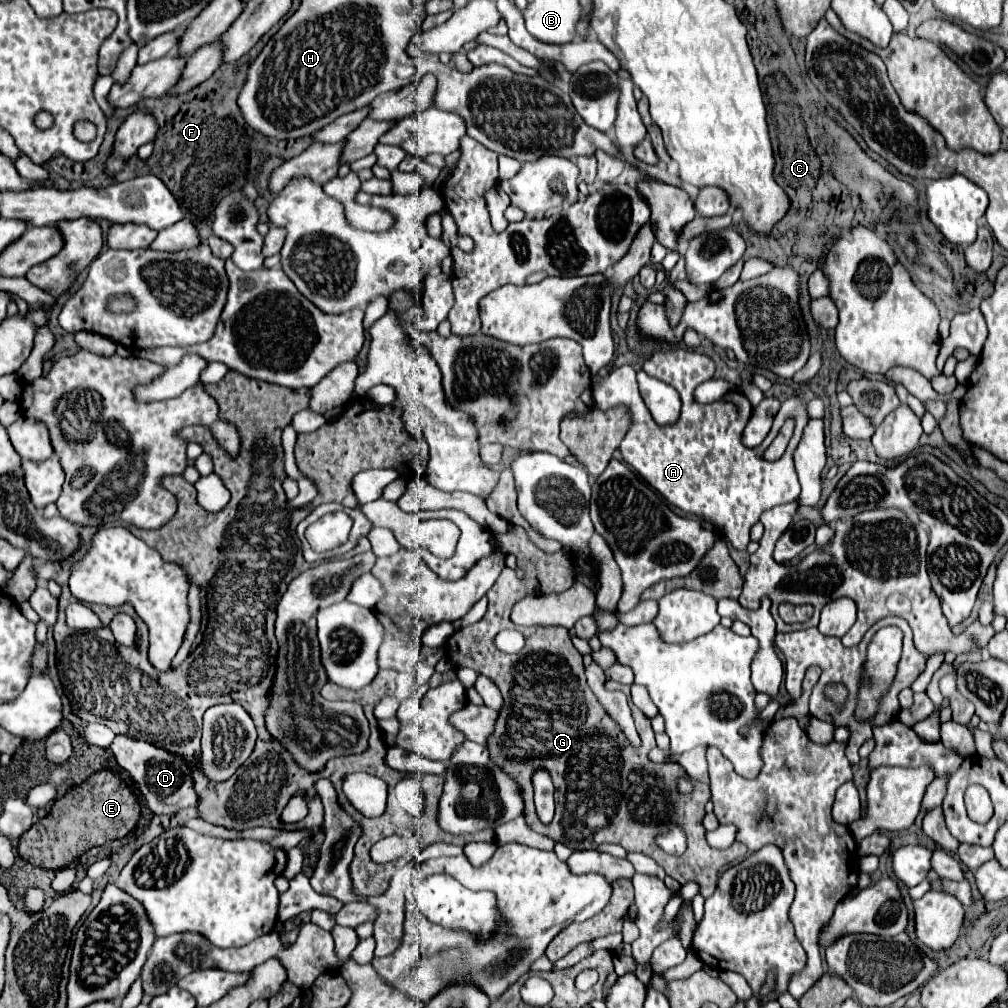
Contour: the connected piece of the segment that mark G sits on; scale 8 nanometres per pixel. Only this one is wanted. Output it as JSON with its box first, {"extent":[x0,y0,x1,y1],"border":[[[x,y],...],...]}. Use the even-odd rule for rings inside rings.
{"extent":[446,524,746,898],"border":[[[510,524],[504,534],[496,534],[496,544],[500,548],[506,548],[506,552],[516,554],[516,566],[524,572],[524,580],[520,580],[516,576],[514,568],[504,568],[502,574],[498,576],[498,580],[494,582],[494,586],[486,594],[488,612],[484,614],[482,620],[454,632],[446,640],[446,656],[454,668],[466,666],[466,668],[476,670],[478,674],[488,676],[502,692],[504,708],[500,710],[500,714],[496,718],[492,736],[486,740],[486,748],[488,748],[494,764],[502,772],[506,772],[510,778],[514,778],[516,784],[520,786],[522,798],[524,798],[526,824],[534,832],[540,832],[540,834],[552,838],[554,842],[562,842],[572,850],[590,850],[590,848],[598,848],[600,844],[620,844],[628,852],[642,852],[642,854],[650,856],[652,860],[656,860],[666,870],[666,874],[670,874],[680,884],[694,880],[700,886],[700,894],[704,898],[708,898],[716,890],[720,870],[736,860],[742,860],[746,856],[746,846],[742,846],[740,842],[734,842],[730,846],[730,850],[714,850],[714,848],[706,846],[706,838],[704,838],[706,830],[702,826],[702,816],[704,816],[704,804],[710,800],[710,788],[694,786],[692,794],[688,794],[688,796],[678,794],[676,778],[686,774],[682,770],[682,766],[654,764],[654,762],[646,760],[646,754],[654,746],[654,732],[652,732],[650,720],[636,706],[632,708],[632,716],[634,716],[638,734],[642,738],[642,748],[630,750],[624,734],[618,730],[618,726],[614,726],[614,720],[602,710],[602,706],[598,706],[598,700],[594,698],[592,690],[588,688],[586,678],[584,678],[582,654],[574,648],[574,644],[570,640],[570,632],[566,628],[562,628],[562,626],[516,626],[510,620],[512,606],[518,600],[539,594],[560,594],[572,586],[574,578],[570,576],[570,570],[572,570],[570,554],[566,554],[564,550],[552,554],[538,550],[528,540],[524,528],[514,526],[514,524]],[[502,628],[516,628],[526,636],[526,646],[520,654],[504,654],[494,648],[492,636]],[[540,768],[550,772],[554,788],[556,788],[556,792],[554,792],[556,816],[548,826],[536,818],[534,802],[532,802],[532,774]],[[670,822],[682,822],[686,836],[688,836],[688,850],[678,858],[670,858],[668,854],[662,854],[662,850],[658,850],[658,846],[654,846],[654,834],[660,834],[662,830],[666,830],[666,826],[670,826]]]}

